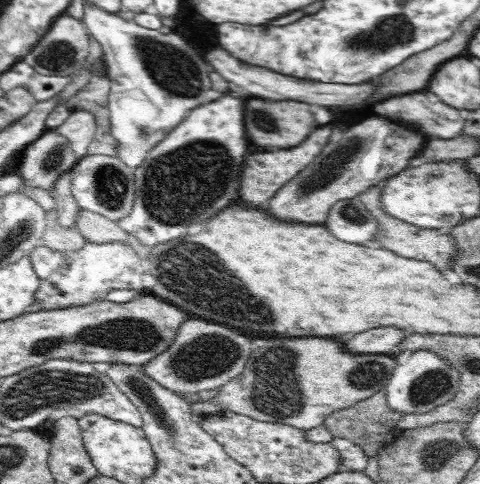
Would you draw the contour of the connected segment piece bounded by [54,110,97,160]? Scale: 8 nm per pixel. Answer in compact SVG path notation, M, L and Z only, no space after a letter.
M72 110L68 118L54 130L68 138L76 159L80 160L88 155L88 146L97 134L96 129L97 120L94 114L85 110Z

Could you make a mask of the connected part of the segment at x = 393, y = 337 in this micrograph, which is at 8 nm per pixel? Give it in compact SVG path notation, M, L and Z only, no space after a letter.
M384 326L376 330L366 330L360 334L354 334L348 338L348 346L356 350L356 354L390 354L396 350L406 336L406 330L400 330L396 326Z

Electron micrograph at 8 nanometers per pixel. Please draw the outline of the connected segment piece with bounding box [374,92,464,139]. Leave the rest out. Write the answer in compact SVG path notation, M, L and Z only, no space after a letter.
M422 92L378 102L374 104L374 112L396 120L400 118L402 122L416 122L416 126L420 126L424 134L438 138L457 137L464 128L460 110L454 110L452 106L446 106L442 102L430 102Z

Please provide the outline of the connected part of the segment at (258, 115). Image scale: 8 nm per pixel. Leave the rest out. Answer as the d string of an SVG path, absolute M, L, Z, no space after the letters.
M254 102L254 108L248 110L246 126L248 126L248 136L252 138L250 142L256 142L258 146L290 148L290 146L296 146L298 142L302 142L316 128L316 120L314 120L308 104L300 104L300 102L272 102L272 104Z

